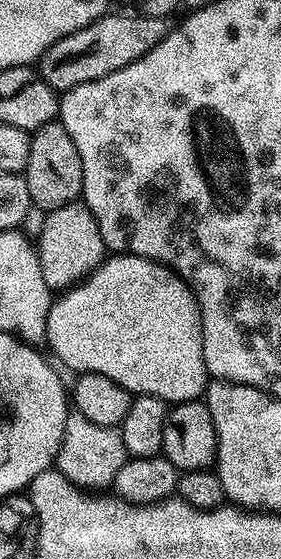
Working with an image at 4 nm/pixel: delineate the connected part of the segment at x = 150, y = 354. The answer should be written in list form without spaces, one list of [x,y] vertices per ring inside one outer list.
[[[112,254],[95,268],[88,276],[71,288],[61,291],[55,297],[46,318],[46,334],[44,335],[47,347],[52,347],[51,355],[57,361],[61,360],[68,368],[73,368],[73,373],[93,372],[94,374],[106,374],[106,378],[114,378],[118,386],[126,391],[141,396],[157,396],[165,402],[183,402],[186,400],[198,400],[203,397],[209,383],[210,377],[206,370],[204,361],[204,347],[202,346],[202,318],[200,307],[196,301],[196,295],[188,288],[188,283],[172,269],[157,260],[147,260],[141,256],[129,256],[127,254]]]

